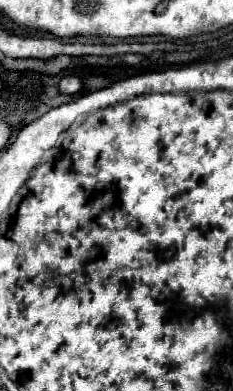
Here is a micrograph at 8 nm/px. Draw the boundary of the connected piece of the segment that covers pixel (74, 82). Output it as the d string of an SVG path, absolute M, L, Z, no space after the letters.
M64 76L60 80L60 92L62 94L78 94L82 90L82 80L78 76Z

